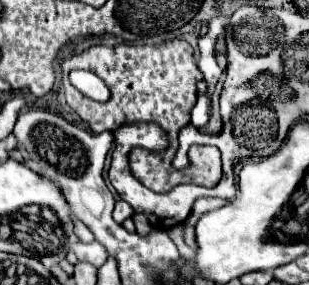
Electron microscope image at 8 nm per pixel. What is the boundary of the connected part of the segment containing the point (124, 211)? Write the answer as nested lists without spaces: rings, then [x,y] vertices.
[[[116,199],[116,207],[114,207],[114,221],[116,223],[124,223],[124,219],[132,217],[134,209],[130,205],[126,205],[122,199]]]

